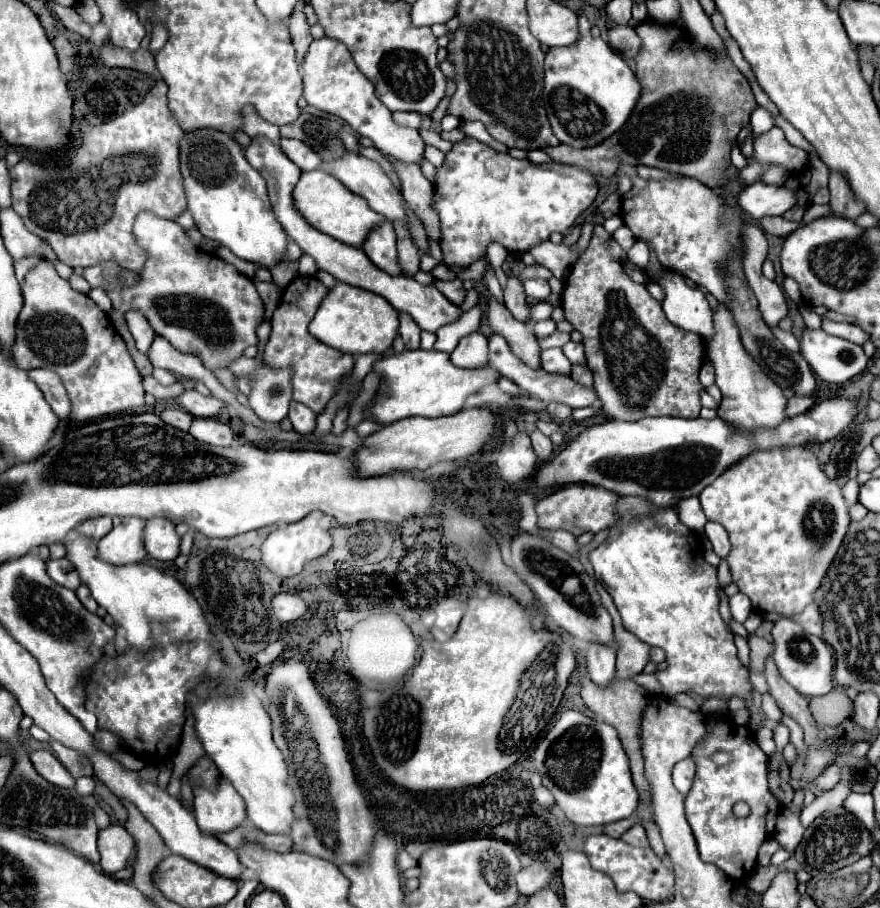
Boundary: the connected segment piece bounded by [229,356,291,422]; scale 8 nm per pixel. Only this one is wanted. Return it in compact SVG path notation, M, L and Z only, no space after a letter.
M237 358L229 370L235 376L253 374L253 392L249 406L263 422L281 422L287 416L291 402L291 374L289 370L271 370L253 358Z

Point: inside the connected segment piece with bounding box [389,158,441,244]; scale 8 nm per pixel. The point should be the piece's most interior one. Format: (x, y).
(417, 190)

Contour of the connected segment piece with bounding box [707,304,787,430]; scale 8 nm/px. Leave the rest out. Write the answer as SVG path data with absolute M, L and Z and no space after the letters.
M717 304L717 310L713 312L713 328L715 328L715 334L709 342L707 356L715 366L715 374L717 374L715 384L719 386L723 394L723 402L717 408L719 418L731 422L733 426L743 426L745 430L755 430L759 426L769 426L769 428L777 426L777 422L785 418L783 410L787 400L781 388L775 382L771 382L767 374L763 374L763 370L755 364L755 360L743 348L739 338L739 328L727 306Z

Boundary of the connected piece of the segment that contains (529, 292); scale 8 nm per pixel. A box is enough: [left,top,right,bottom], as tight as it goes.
[523,278,551,301]

